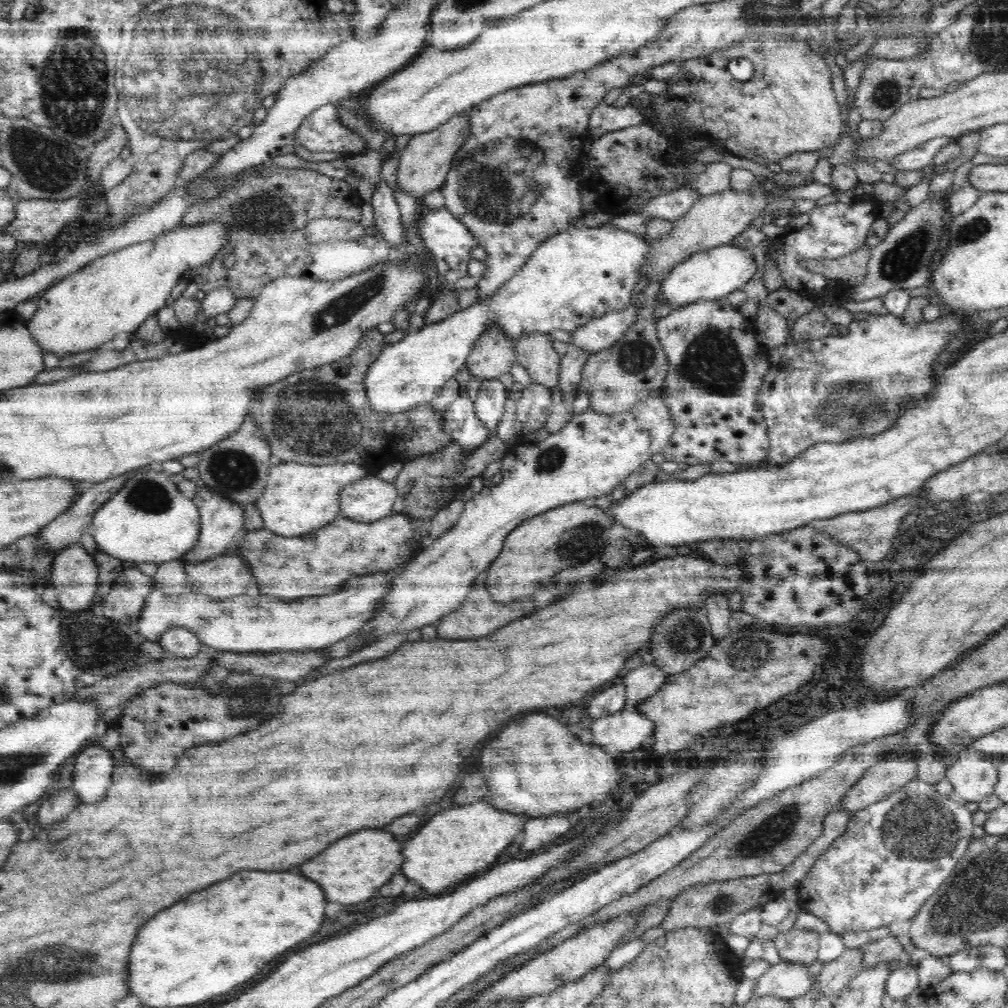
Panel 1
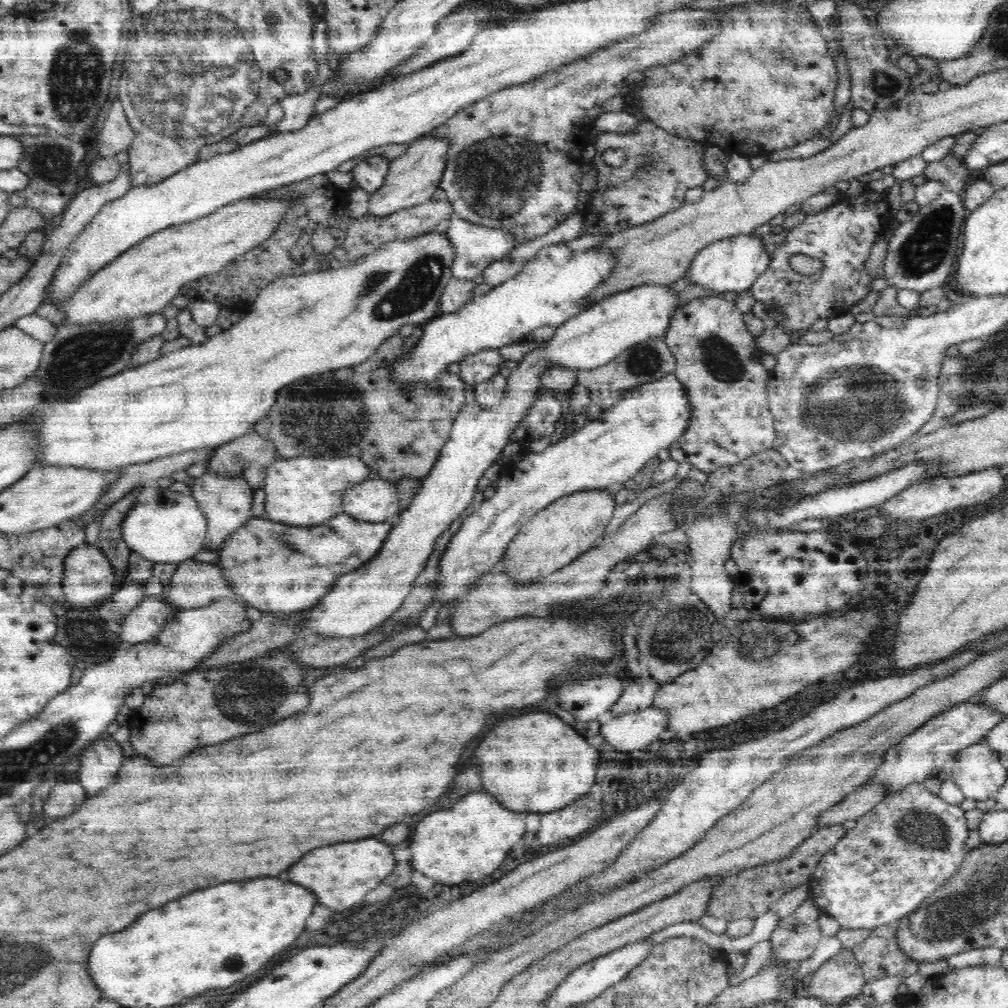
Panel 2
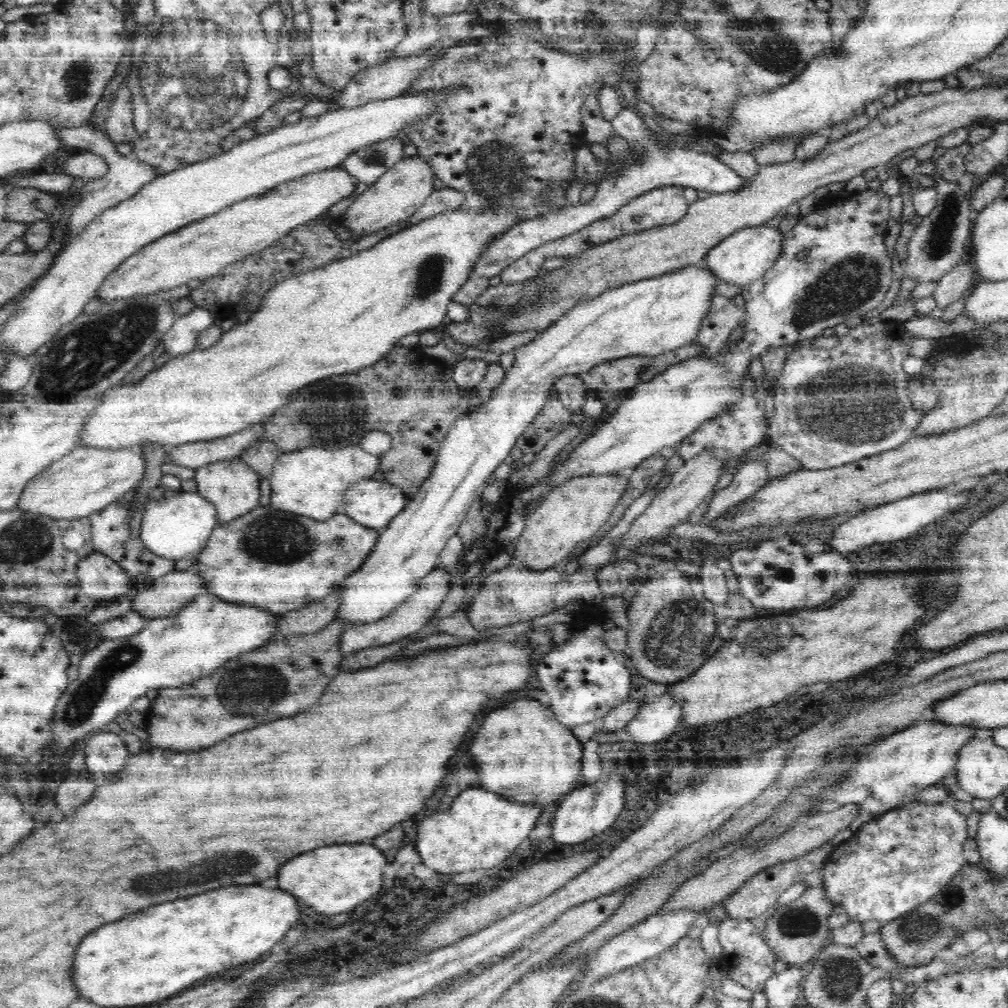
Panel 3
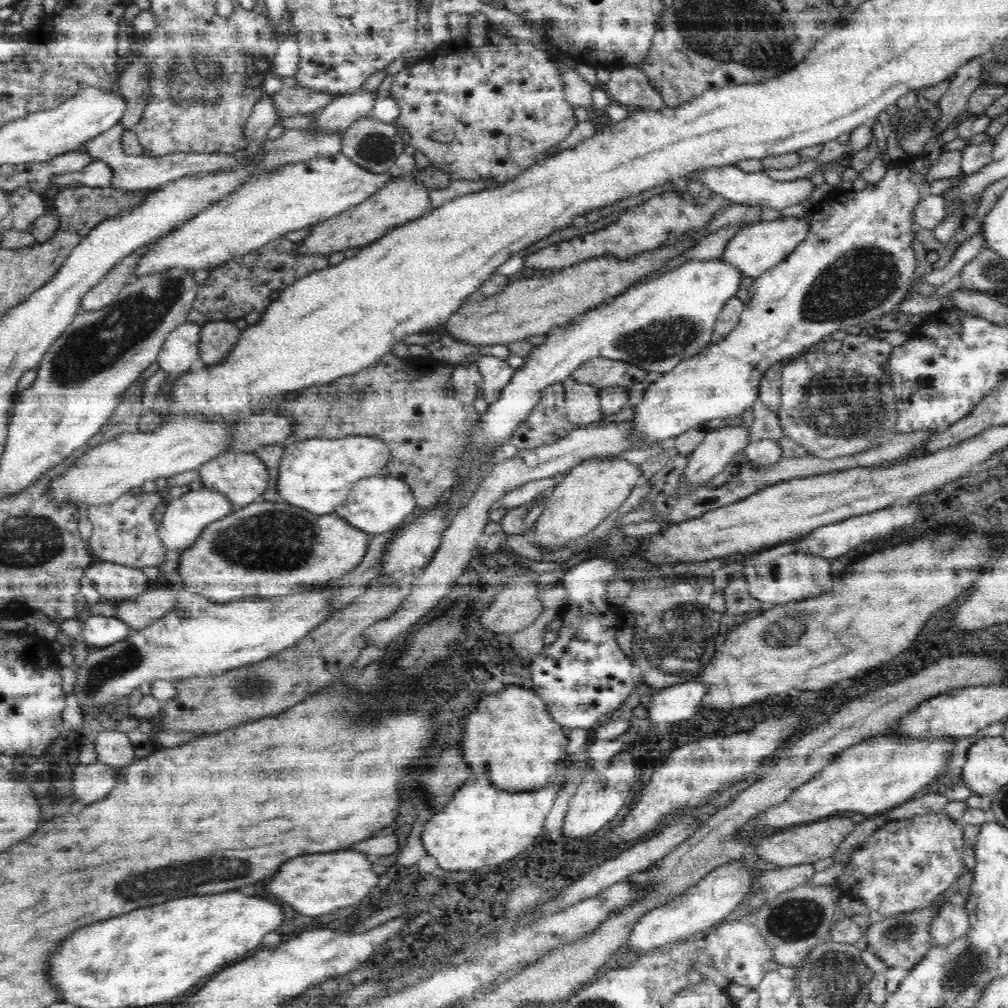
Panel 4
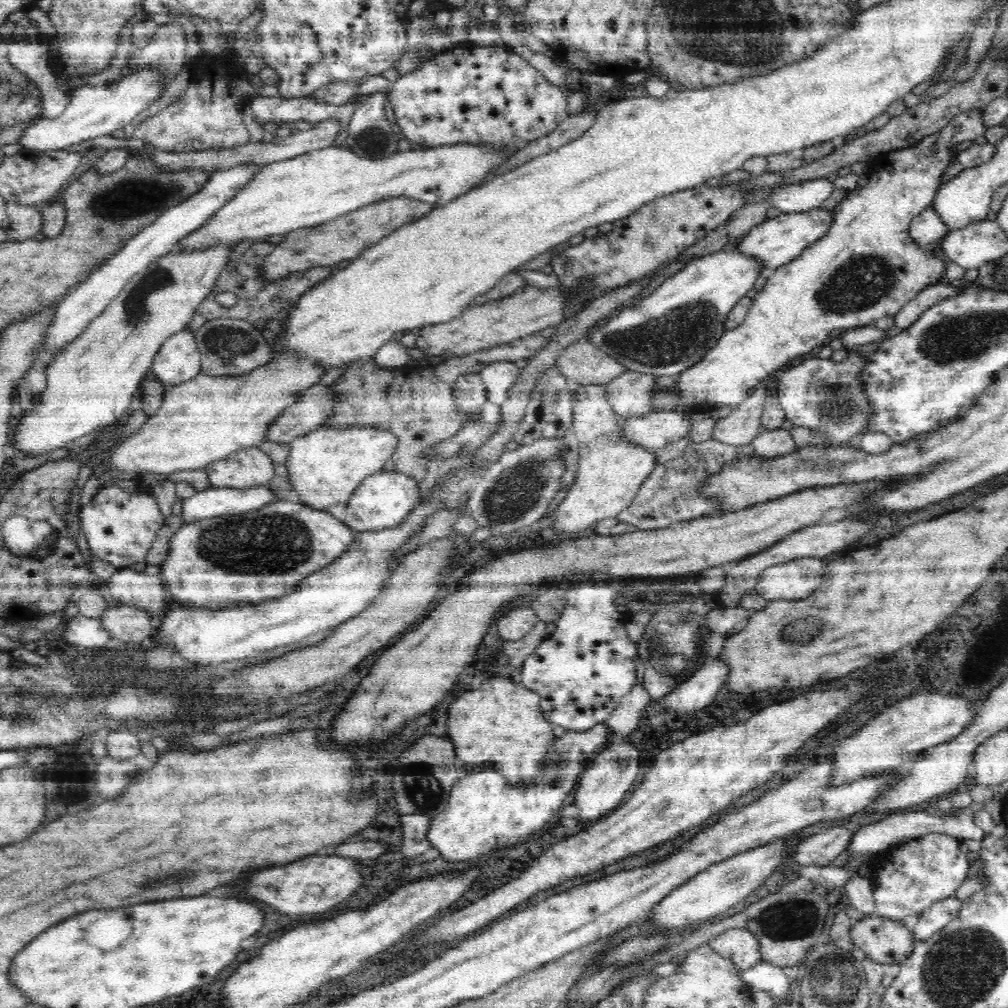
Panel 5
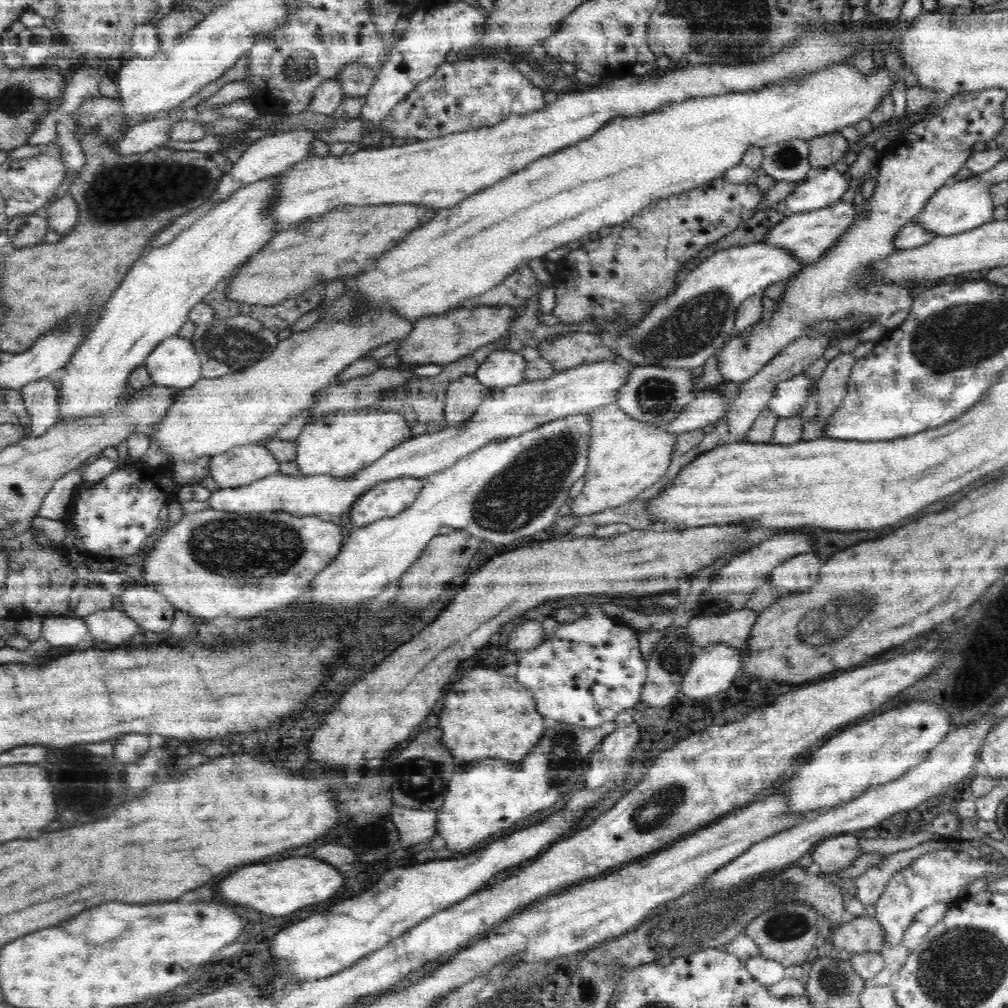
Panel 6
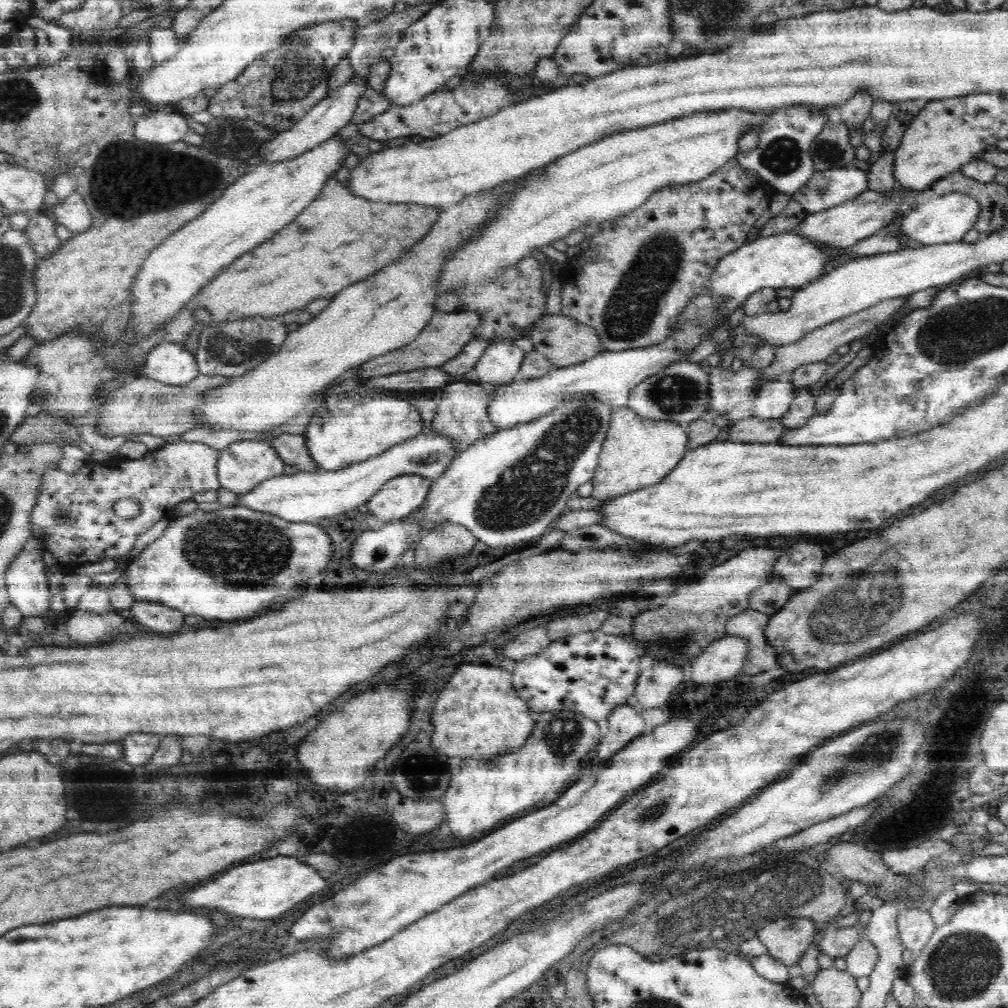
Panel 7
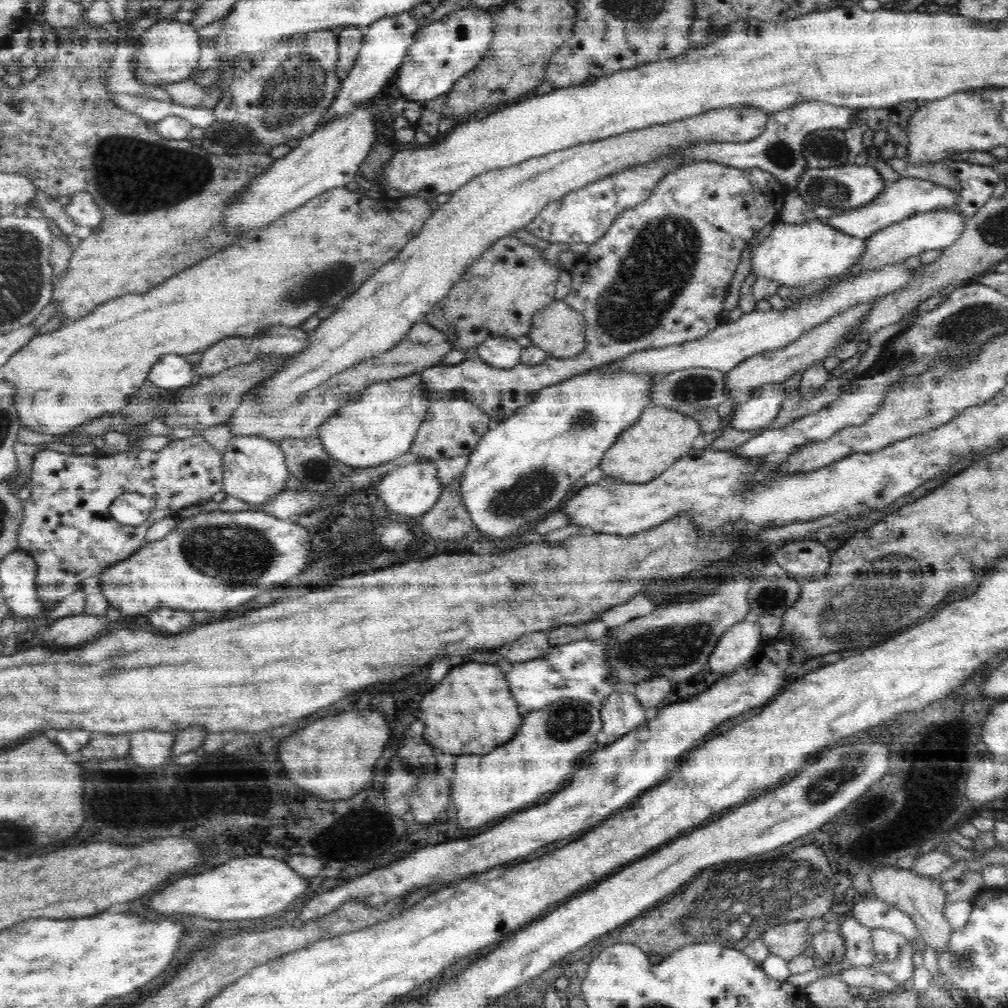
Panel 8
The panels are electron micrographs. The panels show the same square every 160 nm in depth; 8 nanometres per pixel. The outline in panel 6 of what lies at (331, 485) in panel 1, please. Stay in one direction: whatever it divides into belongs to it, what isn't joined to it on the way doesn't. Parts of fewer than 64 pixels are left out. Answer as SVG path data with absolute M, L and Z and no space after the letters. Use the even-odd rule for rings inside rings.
M370 408L348 412L332 412L304 426L295 441L296 464L304 476L329 474L334 478L350 478L382 458L388 450L410 439L412 431L401 414L394 411L370 411Z

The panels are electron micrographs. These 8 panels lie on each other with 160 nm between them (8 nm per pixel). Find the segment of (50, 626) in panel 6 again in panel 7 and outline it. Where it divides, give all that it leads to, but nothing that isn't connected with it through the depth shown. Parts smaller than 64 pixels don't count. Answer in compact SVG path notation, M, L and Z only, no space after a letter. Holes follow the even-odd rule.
M30 537L24 545L24 548L20 550L18 556L14 559L14 562L10 564L10 568L6 570L5 578L6 579L6 591L8 591L8 600L9 604L16 606L23 616L41 616L46 617L51 615L51 610L49 608L49 583L47 576L45 574L44 559L42 559L42 542L44 539Z

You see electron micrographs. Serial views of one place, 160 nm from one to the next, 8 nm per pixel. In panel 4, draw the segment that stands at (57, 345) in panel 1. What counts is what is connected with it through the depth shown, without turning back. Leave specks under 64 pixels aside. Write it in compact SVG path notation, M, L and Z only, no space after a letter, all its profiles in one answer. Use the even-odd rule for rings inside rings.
M341 152L288 164L274 173L253 177L234 194L212 204L150 245L136 263L132 278L135 280L172 268L185 269L187 272L202 268L213 270L226 261L259 249L287 232L314 226L335 214L343 213L351 206L359 205L360 201L370 197L392 178L396 178L392 172L364 170Z

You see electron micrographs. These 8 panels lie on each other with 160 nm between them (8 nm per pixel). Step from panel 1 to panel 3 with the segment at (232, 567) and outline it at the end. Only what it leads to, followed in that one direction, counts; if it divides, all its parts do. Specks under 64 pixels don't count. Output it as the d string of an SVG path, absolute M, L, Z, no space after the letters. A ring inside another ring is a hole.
M195 568L174 570L155 578L150 587L136 594L132 610L148 619L169 617L206 592L206 581Z

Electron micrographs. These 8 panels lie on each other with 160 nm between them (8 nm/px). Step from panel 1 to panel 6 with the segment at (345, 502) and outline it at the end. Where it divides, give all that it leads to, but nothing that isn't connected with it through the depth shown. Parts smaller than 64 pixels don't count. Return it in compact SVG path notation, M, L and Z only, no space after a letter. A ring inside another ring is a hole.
M400 477L374 485L349 509L352 530L407 510L422 487L422 479L416 477Z

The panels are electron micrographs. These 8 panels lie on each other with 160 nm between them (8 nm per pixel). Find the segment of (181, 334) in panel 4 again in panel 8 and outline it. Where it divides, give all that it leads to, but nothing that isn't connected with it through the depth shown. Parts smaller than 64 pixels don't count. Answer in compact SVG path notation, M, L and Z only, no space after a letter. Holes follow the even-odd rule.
M167 354L154 363L147 380L160 389L178 390L190 385L195 374L195 367L185 357Z

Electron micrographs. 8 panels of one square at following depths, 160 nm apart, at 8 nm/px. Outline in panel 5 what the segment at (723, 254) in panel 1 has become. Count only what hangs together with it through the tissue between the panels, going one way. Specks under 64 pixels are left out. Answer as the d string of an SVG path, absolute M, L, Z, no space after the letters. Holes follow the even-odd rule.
M822 208L810 209L804 212L781 213L774 218L767 218L758 226L744 233L733 250L740 254L755 256L761 260L761 268L767 272L779 266L788 264L799 256L803 250L819 238L822 238L831 227L833 211Z

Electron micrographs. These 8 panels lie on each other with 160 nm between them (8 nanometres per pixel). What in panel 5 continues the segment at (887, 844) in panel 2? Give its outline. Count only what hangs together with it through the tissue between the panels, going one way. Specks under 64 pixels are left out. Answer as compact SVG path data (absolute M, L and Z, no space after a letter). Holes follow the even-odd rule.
M932 833L902 841L888 849L880 858L871 858L872 893L875 914L890 920L903 922L907 916L921 916L934 903L953 897L956 890L967 880L972 864L967 854L960 850L957 838L947 834Z

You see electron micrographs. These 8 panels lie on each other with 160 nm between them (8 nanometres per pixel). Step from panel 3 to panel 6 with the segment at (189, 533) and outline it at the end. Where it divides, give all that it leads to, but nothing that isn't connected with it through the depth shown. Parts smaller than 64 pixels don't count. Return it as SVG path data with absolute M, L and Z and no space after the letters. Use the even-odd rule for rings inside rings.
M618 356L616 360L590 362L566 371L556 371L550 379L544 381L523 381L484 398L478 410L467 421L442 431L408 439L350 478L334 478L329 474L294 477L278 472L241 487L213 491L208 498L208 506L216 511L236 513L280 511L296 516L316 516L322 512L342 514L356 504L358 497L378 483L400 477L427 477L450 468L460 458L490 442L519 436L558 418L585 414L600 406L614 404L618 390L624 386L628 374L634 368L636 365L630 365Z

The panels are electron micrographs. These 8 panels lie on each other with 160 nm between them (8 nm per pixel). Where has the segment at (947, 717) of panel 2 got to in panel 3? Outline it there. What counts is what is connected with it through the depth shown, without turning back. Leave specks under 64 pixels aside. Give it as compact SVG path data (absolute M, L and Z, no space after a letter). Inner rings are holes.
M922 719L910 727L864 745L848 778L836 786L828 786L820 796L822 802L836 801L840 806L858 805L858 818L850 826L855 832L865 822L883 815L887 810L912 802L925 786L937 785L950 774L957 764L959 750L974 736L976 728L970 725L944 725L940 721Z

